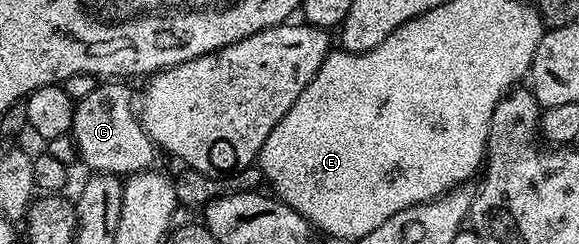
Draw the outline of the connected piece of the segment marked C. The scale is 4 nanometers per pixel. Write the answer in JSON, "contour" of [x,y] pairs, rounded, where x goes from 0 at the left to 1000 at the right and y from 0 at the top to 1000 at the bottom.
{"contour":[[[174,332],[155,393],[131,422],[121,553],[131,594],[136,660],[145,660],[154,701],[168,713],[219,721],[261,697],[271,676],[273,602],[245,525],[226,361],[207,336],[212,332]]]}

